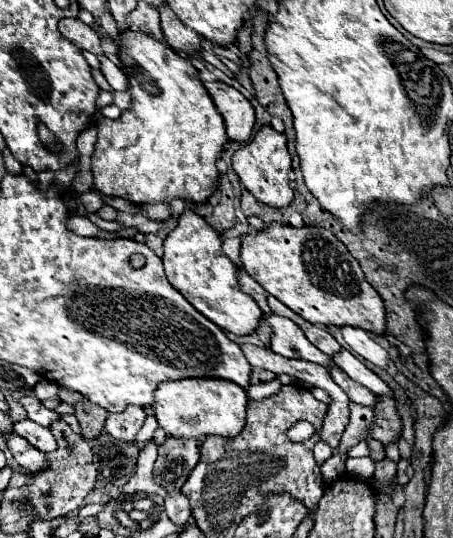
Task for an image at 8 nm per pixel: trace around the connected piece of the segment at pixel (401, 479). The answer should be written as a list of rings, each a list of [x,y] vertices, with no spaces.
[[[399,460],[399,464],[397,464],[397,476],[395,476],[395,486],[399,486],[399,488],[403,488],[407,482],[409,482],[409,478],[407,478],[407,466],[409,466],[409,460]]]

